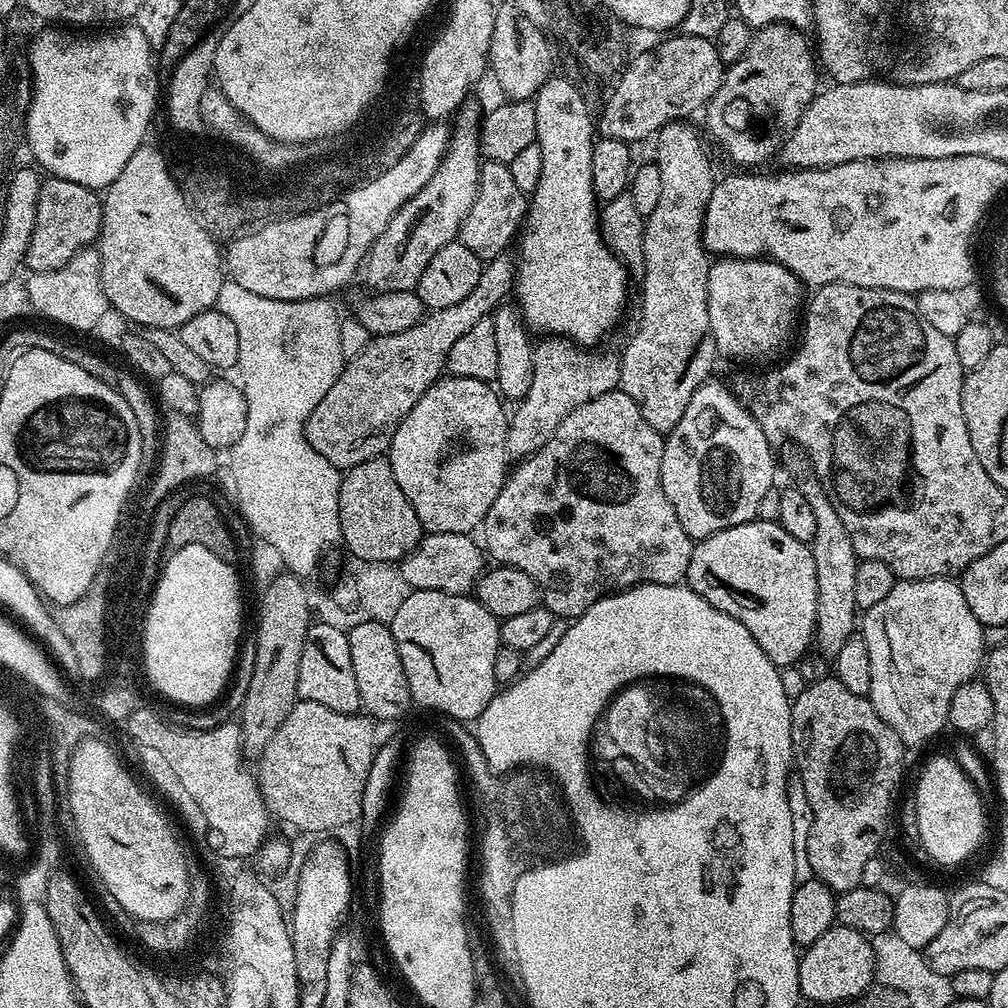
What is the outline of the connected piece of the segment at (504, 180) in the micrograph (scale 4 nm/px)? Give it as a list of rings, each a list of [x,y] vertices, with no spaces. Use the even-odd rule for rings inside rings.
[[[484,160],[480,165],[474,206],[470,206],[470,214],[466,214],[462,222],[459,243],[464,244],[466,250],[474,250],[474,254],[481,262],[492,261],[498,256],[505,255],[504,246],[509,242],[512,231],[514,236],[517,229],[521,227],[525,215],[526,194],[518,190],[511,167],[502,162]]]

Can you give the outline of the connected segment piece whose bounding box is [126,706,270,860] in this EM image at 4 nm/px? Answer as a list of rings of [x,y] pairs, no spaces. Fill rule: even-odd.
[[[141,706],[134,710],[133,713],[129,714],[126,727],[128,727],[128,736],[132,739],[133,746],[136,747],[136,756],[140,759],[140,764],[144,767],[145,774],[156,783],[157,790],[180,811],[180,816],[184,819],[184,824],[188,827],[189,834],[196,839],[198,847],[205,848],[205,850],[208,851],[207,855],[212,858],[216,855],[221,855],[222,858],[238,858],[240,860],[250,857],[248,856],[250,854],[255,855],[259,851],[260,845],[265,843],[266,837],[269,835],[267,832],[270,813],[268,808],[264,805],[263,798],[260,796],[260,789],[254,779],[253,773],[251,771],[247,772],[244,768],[236,768],[236,752],[238,756],[241,747],[240,730],[235,723],[220,724],[217,728],[179,728],[178,725],[171,724],[168,720],[163,720],[154,709]]]

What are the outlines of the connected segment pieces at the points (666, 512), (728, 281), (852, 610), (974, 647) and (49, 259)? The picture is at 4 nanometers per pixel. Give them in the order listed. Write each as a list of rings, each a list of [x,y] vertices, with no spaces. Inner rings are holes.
[[[613,390],[602,394],[598,398],[594,398],[590,402],[586,402],[582,406],[575,408],[570,414],[566,414],[566,418],[562,422],[562,426],[558,426],[558,430],[554,430],[554,438],[550,438],[550,442],[546,442],[546,446],[542,446],[542,450],[538,450],[533,456],[528,457],[519,465],[520,468],[511,473],[508,479],[504,481],[504,488],[498,494],[498,498],[494,498],[494,506],[490,506],[487,518],[488,528],[488,548],[486,544],[486,552],[489,557],[493,556],[495,563],[500,566],[517,568],[526,574],[530,574],[530,578],[534,578],[534,582],[538,585],[542,592],[543,607],[549,608],[553,617],[556,618],[575,618],[583,616],[597,600],[604,599],[609,594],[615,594],[621,590],[627,590],[636,587],[638,584],[678,584],[681,583],[688,575],[688,567],[690,566],[690,558],[692,557],[692,549],[694,542],[686,534],[686,530],[682,530],[682,522],[678,522],[678,514],[674,514],[674,506],[670,506],[670,502],[666,498],[666,494],[662,490],[662,478],[660,477],[660,467],[662,466],[662,454],[664,453],[665,437],[654,430],[654,426],[650,426],[650,422],[646,422],[646,418],[642,418],[642,410],[634,402],[634,398],[630,398],[625,392]]]
[[[771,258],[717,259],[708,270],[708,313],[717,353],[732,360],[764,360],[779,348],[786,347],[792,336],[792,327],[798,324],[798,313],[805,299],[803,290],[801,280],[789,268],[783,268]]]
[[[808,470],[794,487],[800,491],[802,498],[810,502],[810,510],[814,510],[814,538],[810,545],[814,554],[814,570],[818,578],[818,610],[816,611],[815,651],[820,651],[828,658],[834,658],[848,640],[853,639],[858,628],[858,609],[854,598],[854,574],[858,557],[854,550],[854,542],[850,542],[850,534],[846,534],[846,526],[842,526],[842,518],[838,518],[838,510],[830,502],[822,482],[815,472]]]
[[[952,578],[900,580],[878,606],[863,613],[862,638],[870,654],[868,696],[882,722],[892,727],[906,746],[924,744],[946,728],[950,702],[958,686],[973,679],[979,668],[981,671],[986,656],[986,628],[974,618],[959,583]]]
[[[49,175],[40,185],[37,217],[34,218],[33,233],[29,238],[27,267],[32,267],[31,271],[37,273],[53,272],[56,268],[66,266],[74,254],[89,247],[99,237],[103,220],[104,206],[101,197],[93,189]]]

